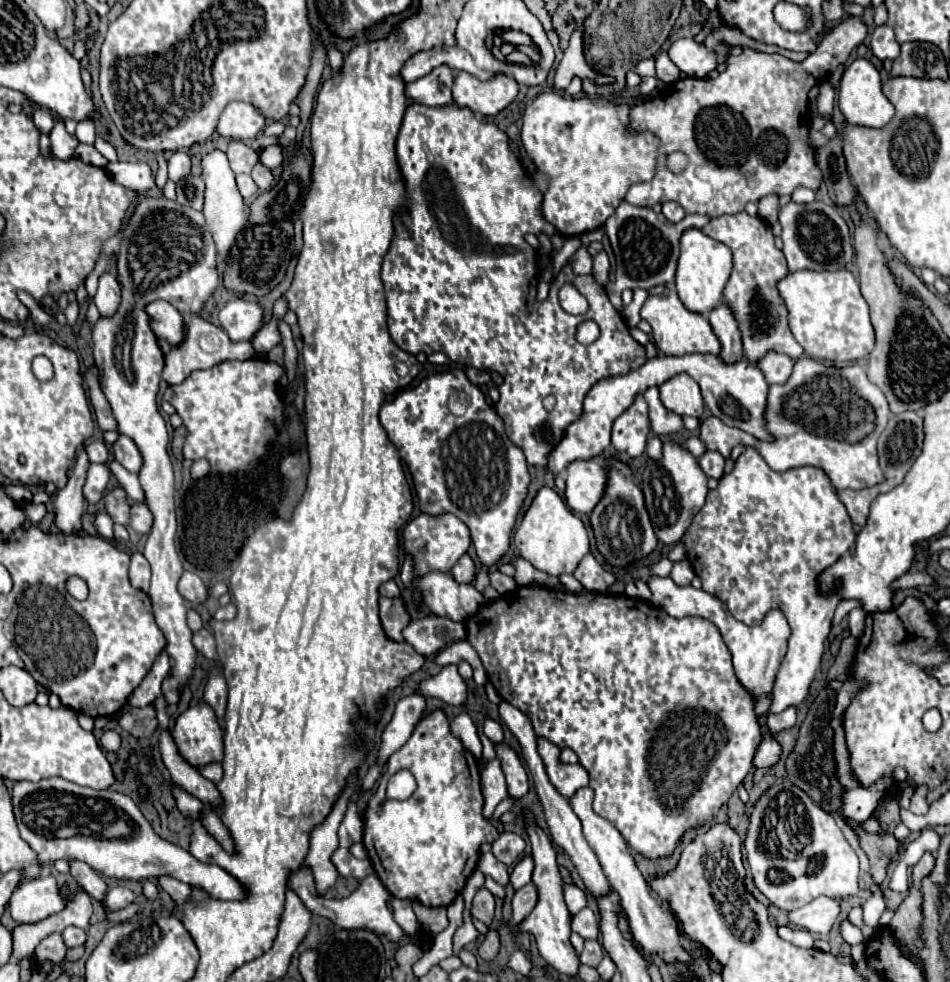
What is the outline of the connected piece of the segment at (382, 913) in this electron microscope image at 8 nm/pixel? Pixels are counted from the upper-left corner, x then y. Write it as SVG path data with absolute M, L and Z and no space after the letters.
M299 866L295 872L289 874L289 882L287 888L293 892L299 892L299 898L303 900L303 904L307 904L307 908L311 908L311 914L329 918L333 924L353 930L373 930L377 936L385 936L391 942L399 942L405 934L399 928L399 924L391 918L393 914L387 910L387 898L391 896L387 892L387 888L379 879L376 873L370 874L363 879L358 888L348 897L343 899L326 899L319 896L319 892L315 892L315 884L311 884L311 872L307 872L307 866Z

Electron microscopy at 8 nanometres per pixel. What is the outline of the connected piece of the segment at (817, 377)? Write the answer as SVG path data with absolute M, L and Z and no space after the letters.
M805 356L795 360L787 384L769 386L767 412L763 418L767 432L773 436L771 442L755 440L755 436L741 428L723 424L717 416L709 416L701 422L699 438L707 444L707 450L715 450L723 458L727 458L735 446L743 444L759 448L763 460L777 472L799 466L817 466L825 470L835 490L861 490L883 480L875 446L889 416L891 412L885 394L867 380L863 366L825 366L823 362Z

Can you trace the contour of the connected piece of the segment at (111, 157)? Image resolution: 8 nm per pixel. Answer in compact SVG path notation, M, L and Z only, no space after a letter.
M97 136L97 140L95 140L95 148L97 148L109 162L117 162L117 152L115 152L113 144L111 144L105 136Z

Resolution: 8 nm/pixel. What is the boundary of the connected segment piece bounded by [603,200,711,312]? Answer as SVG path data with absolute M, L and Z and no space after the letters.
M623 200L619 204L619 208L613 212L613 216L603 224L603 230L611 240L611 248L613 248L615 260L617 260L615 282L605 286L613 306L621 312L621 308L623 308L621 292L625 288L649 290L659 284L671 286L675 282L675 270L677 270L677 260L679 260L679 238L681 238L683 230L687 230L691 226L703 226L709 222L711 222L711 216L707 216L707 214L689 214L681 222L671 224L671 222L659 218L651 208L639 208L639 206L627 204Z

